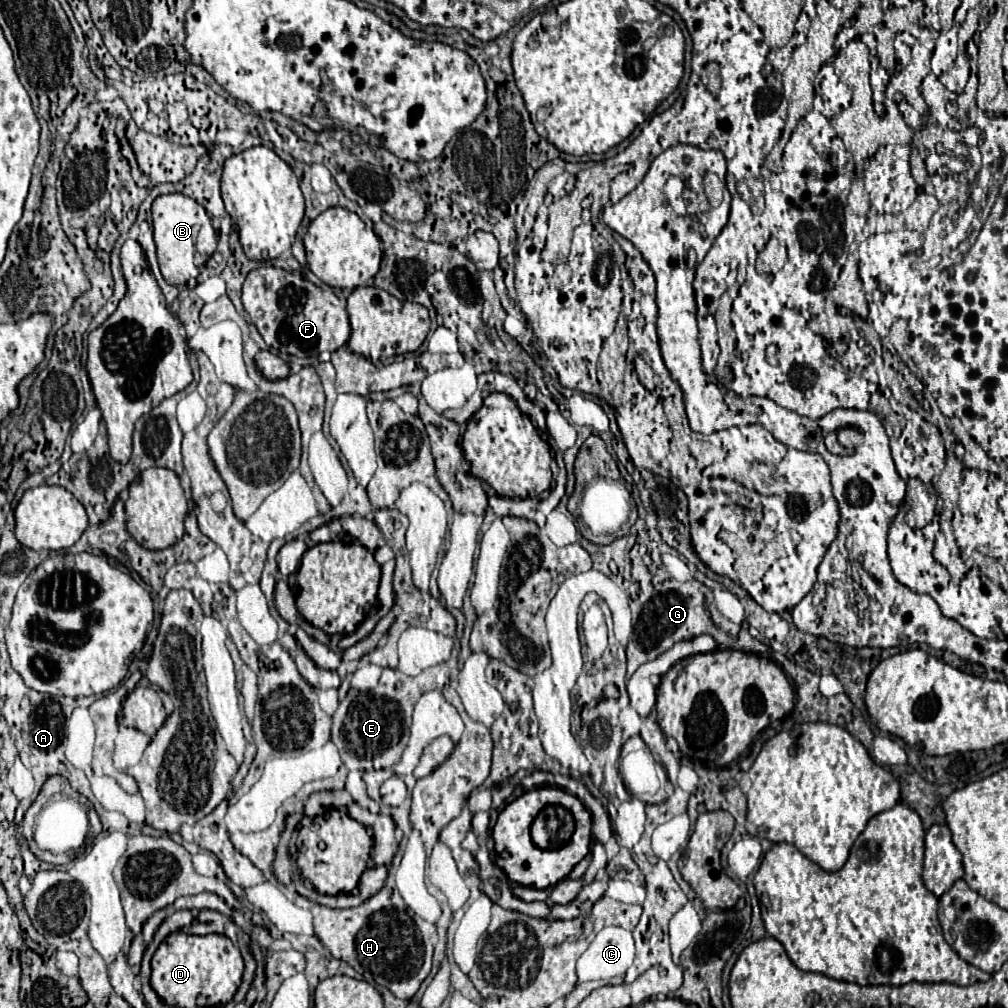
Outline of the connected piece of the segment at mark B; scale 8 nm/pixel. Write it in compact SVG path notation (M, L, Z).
M184 194L158 196L152 204L154 218L154 242L158 248L158 264L164 280L174 286L182 286L192 278L198 278L206 260L216 250L218 234L212 226L206 210L192 198Z

